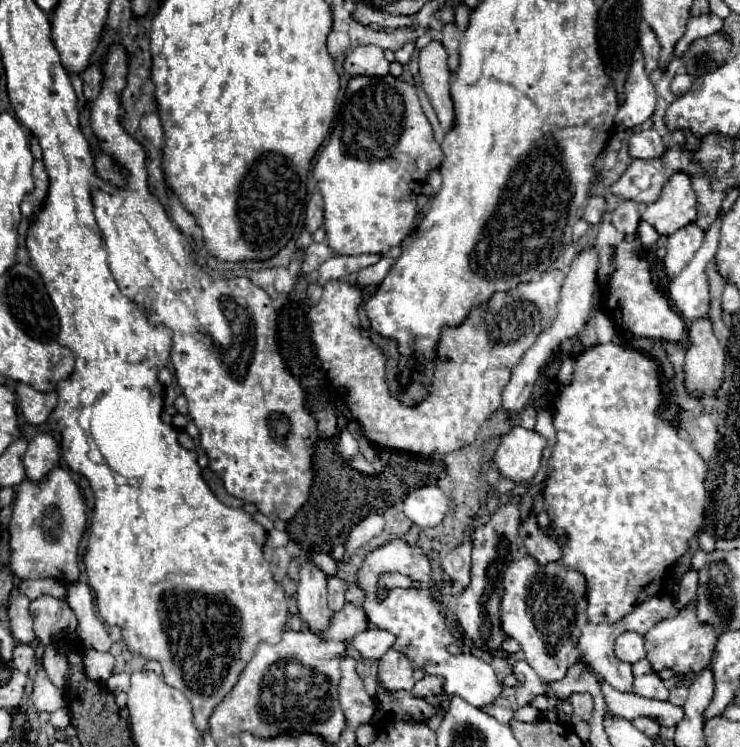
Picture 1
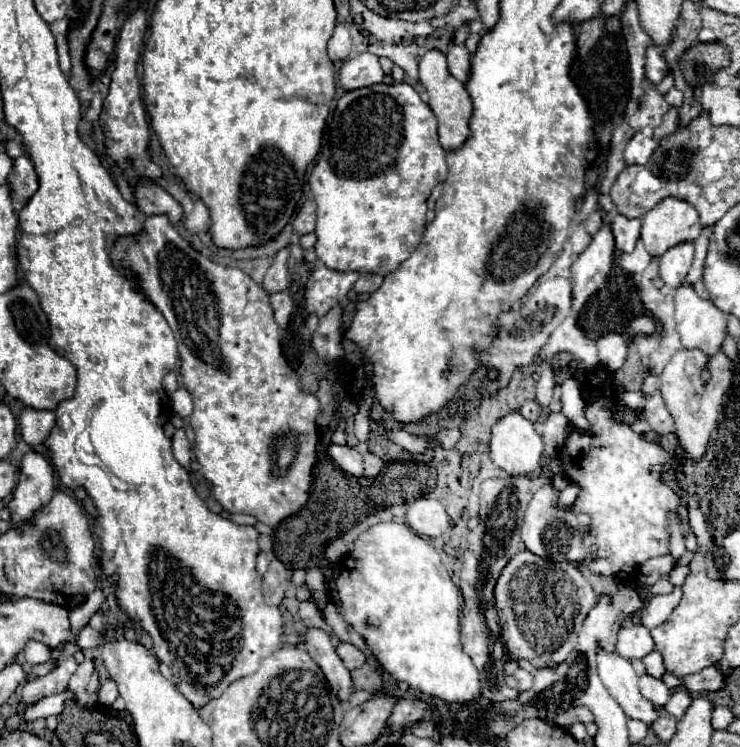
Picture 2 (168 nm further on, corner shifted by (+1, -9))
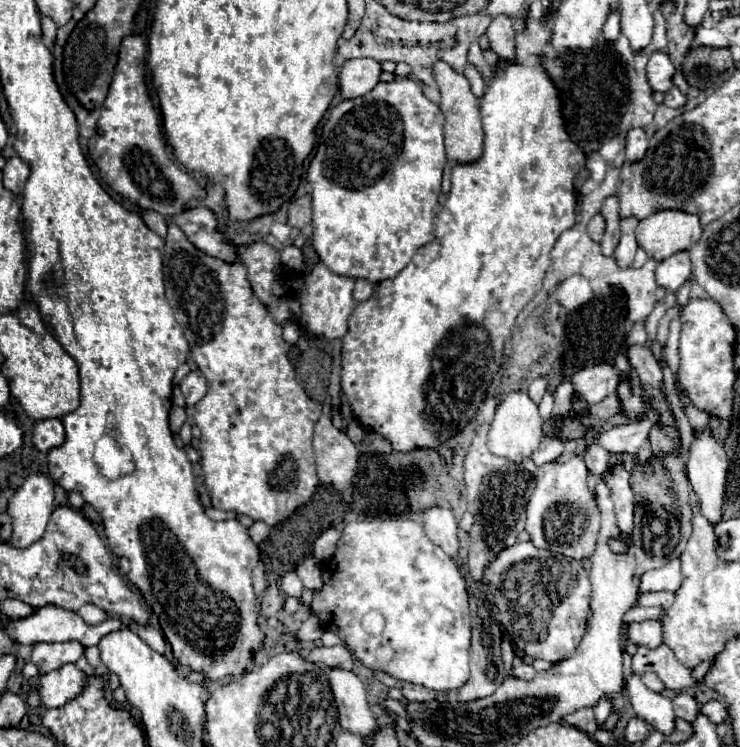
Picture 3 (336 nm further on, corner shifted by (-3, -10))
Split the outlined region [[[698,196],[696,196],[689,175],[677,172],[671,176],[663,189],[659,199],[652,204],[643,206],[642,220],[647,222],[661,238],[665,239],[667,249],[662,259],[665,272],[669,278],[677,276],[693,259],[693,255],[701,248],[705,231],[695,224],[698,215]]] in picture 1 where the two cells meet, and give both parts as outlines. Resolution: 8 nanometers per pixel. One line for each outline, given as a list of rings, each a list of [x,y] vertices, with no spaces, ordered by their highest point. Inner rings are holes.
[[[677,172],[663,185],[659,199],[643,206],[642,220],[665,239],[695,222],[697,207],[698,196],[691,187],[689,175]]]
[[[693,222],[665,238],[667,251],[662,262],[667,272],[666,277],[674,278],[689,264],[693,255],[701,248],[704,236],[705,231]]]

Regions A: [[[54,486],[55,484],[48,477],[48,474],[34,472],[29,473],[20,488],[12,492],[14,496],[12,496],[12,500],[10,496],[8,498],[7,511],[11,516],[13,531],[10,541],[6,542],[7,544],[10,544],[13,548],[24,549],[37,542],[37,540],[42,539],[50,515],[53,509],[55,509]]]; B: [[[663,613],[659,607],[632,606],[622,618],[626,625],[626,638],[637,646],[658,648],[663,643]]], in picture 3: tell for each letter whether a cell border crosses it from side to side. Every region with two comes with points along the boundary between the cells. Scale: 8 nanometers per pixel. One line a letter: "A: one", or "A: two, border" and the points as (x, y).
A: one
B: two, border (660, 619), (644, 619), (629, 623), (626, 626)

